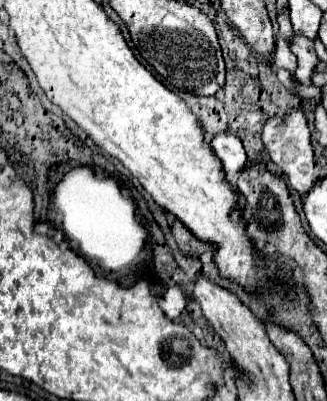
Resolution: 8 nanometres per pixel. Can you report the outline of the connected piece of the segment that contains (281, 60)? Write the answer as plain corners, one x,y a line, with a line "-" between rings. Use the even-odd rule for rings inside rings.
276,38
276,54
274,54
274,66
284,68
288,72
296,72
298,58
288,50
284,38

